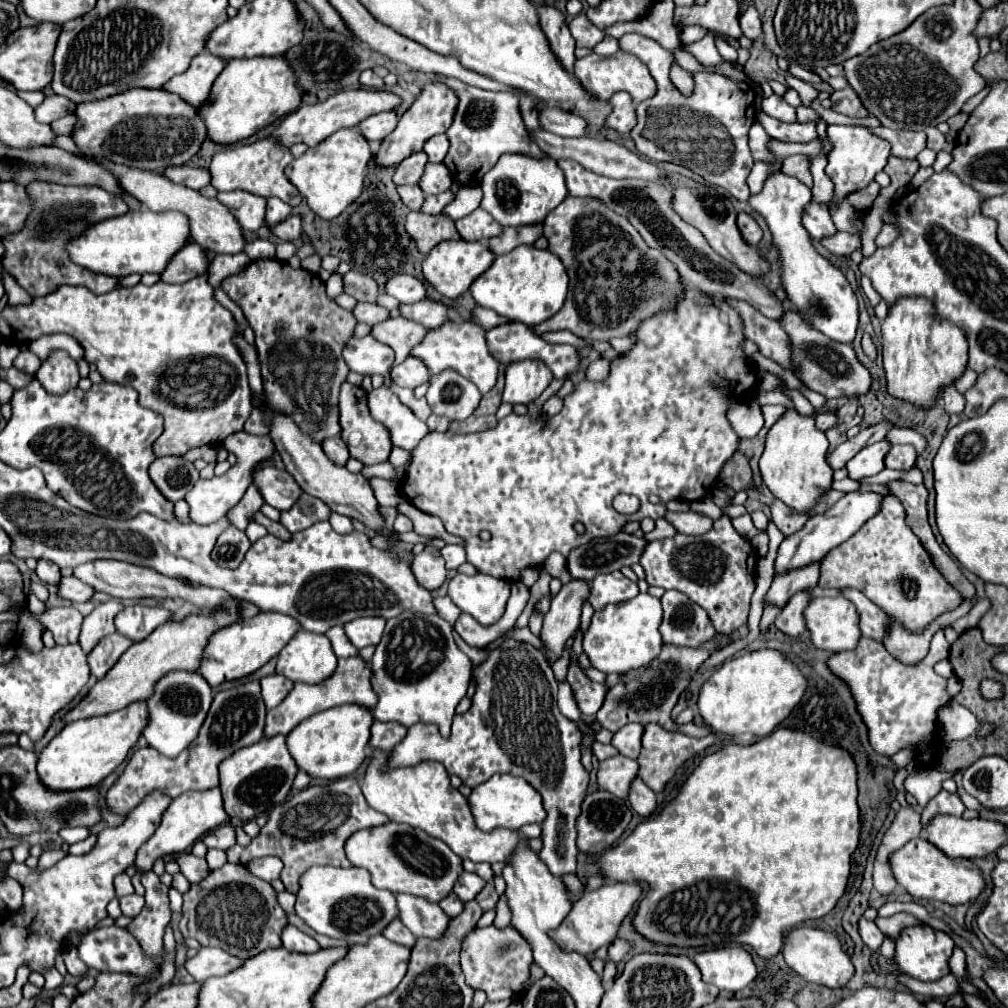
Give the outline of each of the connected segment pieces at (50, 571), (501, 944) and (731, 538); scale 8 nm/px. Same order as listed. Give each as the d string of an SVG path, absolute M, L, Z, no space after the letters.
M39 560L37 564L37 576L41 578L43 584L51 584L51 586L59 586L61 582L61 570L59 566L55 566L53 562L47 562L47 560Z
M493 924L487 928L475 928L465 936L461 946L461 968L467 986L473 990L483 990L491 1002L525 994L533 964L535 960L529 942L511 924L507 928L495 928Z
M721 516L713 528L701 536L675 534L671 538L647 542L639 560L649 586L679 590L689 596L707 612L717 634L731 634L747 624L749 600L755 590L755 562L757 554L751 542L735 532L727 516Z

